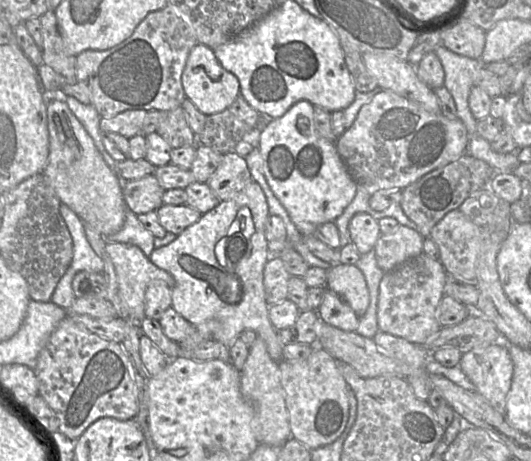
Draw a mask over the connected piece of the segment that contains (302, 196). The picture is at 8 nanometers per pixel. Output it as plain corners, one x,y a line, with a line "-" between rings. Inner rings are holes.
307,100
296,102
283,116
272,119
264,127
258,146
269,187
303,235
314,235
320,225
334,222
358,189
335,144
317,131
313,108

